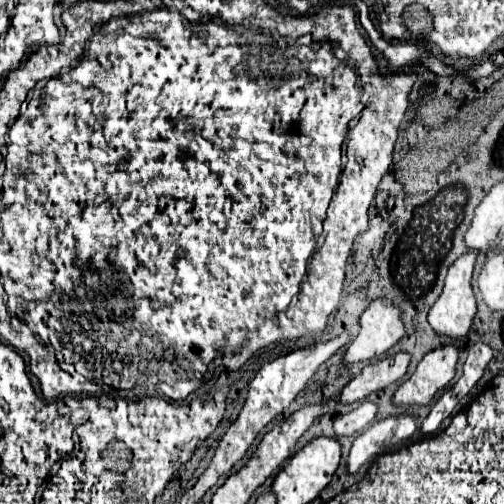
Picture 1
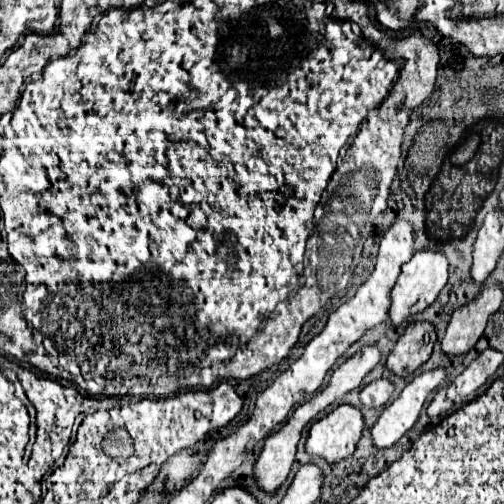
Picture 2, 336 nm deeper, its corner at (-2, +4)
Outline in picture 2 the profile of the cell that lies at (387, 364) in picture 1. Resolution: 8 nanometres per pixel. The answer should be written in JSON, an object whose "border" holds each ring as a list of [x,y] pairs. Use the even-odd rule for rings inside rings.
{"border":[[[427,321],[409,323],[405,333],[399,337],[395,349],[387,357],[387,367],[395,375],[411,375],[415,373],[433,353],[433,345],[437,341],[435,327]],[[427,335],[427,343],[425,343]]]}

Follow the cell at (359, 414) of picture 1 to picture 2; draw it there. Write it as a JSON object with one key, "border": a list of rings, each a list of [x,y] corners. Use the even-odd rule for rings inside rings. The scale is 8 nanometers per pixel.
{"border":[[[377,379],[377,381],[371,381],[367,387],[363,387],[359,397],[365,407],[383,407],[389,401],[393,389],[395,385],[389,379]]]}

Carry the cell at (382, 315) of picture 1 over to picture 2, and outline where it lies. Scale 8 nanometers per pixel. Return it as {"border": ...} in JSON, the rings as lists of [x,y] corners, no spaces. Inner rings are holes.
{"border":[[[435,249],[415,251],[415,255],[401,267],[397,285],[391,291],[391,301],[393,301],[389,309],[391,323],[399,325],[401,321],[409,319],[413,313],[429,307],[437,299],[439,291],[447,285],[447,277],[449,277],[449,261],[441,251],[435,251]]]}

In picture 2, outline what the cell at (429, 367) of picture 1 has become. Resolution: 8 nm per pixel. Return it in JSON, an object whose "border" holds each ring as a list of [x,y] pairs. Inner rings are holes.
{"border":[[[485,287],[477,299],[455,309],[447,325],[447,333],[441,341],[445,355],[465,355],[475,347],[485,331],[489,315],[497,313],[503,303],[503,287]]]}

